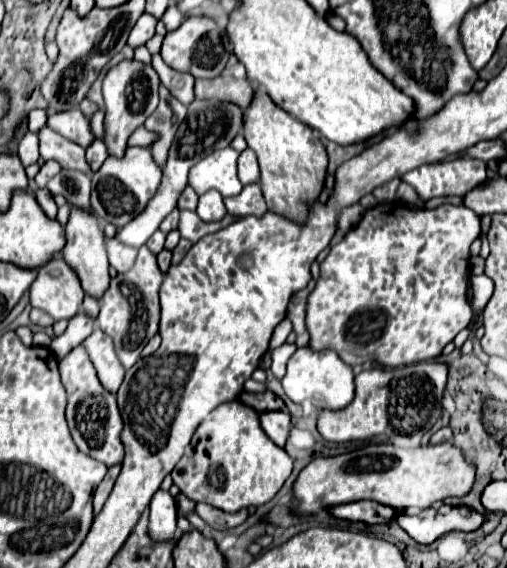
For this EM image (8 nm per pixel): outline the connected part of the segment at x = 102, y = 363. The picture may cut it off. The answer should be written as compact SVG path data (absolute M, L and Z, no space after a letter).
M96 328L82 342L82 346L92 360L94 368L98 372L98 378L102 380L102 386L106 386L106 390L110 390L110 392L118 392L122 378L124 378L124 370L122 370L122 364L116 358L112 340L100 328Z

